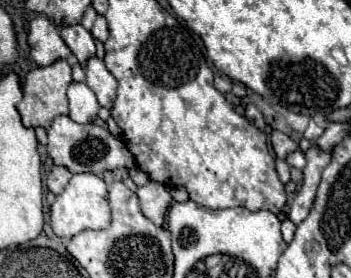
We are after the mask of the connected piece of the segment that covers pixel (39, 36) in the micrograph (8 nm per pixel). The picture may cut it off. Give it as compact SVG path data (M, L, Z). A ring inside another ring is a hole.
M37 16L29 22L27 44L29 44L31 60L37 66L49 66L59 58L71 56L71 50L65 46L63 38L59 36L59 30L45 16Z

